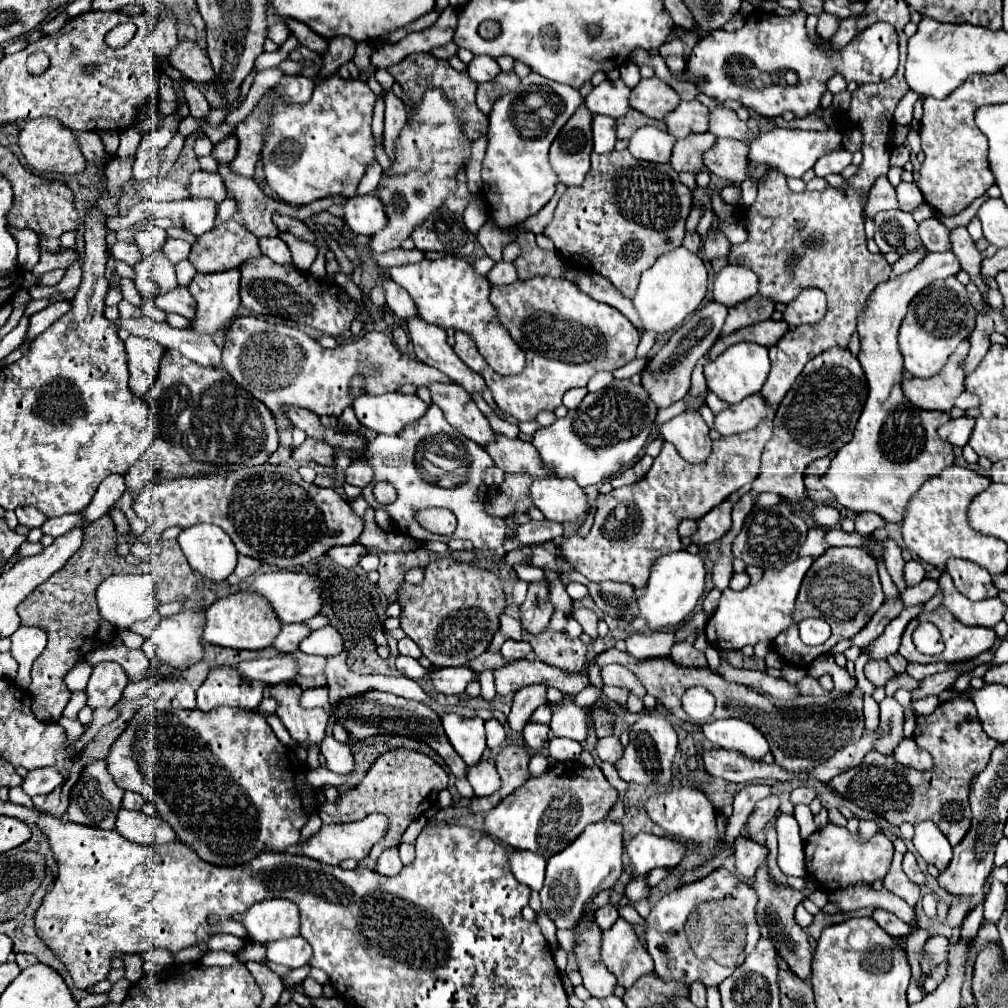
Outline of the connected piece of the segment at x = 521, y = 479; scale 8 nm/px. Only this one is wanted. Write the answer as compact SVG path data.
M508 473L498 493L486 503L486 513L490 513L492 517L502 517L502 519L512 513L524 513L532 505L528 495L530 481L532 477L526 477L522 473Z

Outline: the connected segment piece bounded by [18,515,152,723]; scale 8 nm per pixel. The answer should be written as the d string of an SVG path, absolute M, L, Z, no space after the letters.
M104 515L102 519L94 521L92 525L86 527L86 533L84 533L84 541L82 541L82 547L70 557L70 561L66 561L66 565L54 573L54 577L50 577L48 581L44 581L42 585L38 585L20 605L18 605L18 615L22 619L22 625L36 625L36 627L42 627L46 629L47 633L47 645L40 656L34 661L31 669L32 685L30 685L30 695L32 695L32 713L38 717L38 721L42 723L50 723L50 721L58 721L64 707L68 705L72 693L66 689L64 685L64 675L68 673L68 669L72 669L80 657L96 647L102 647L102 645L108 645L108 641L112 639L110 635L114 633L114 627L112 625L106 625L106 621L102 621L100 613L98 613L98 607L96 607L96 589L98 585L114 575L114 573L146 573L146 565L152 565L152 563L142 563L142 565L130 565L124 557L120 557L116 553L116 547L118 547L118 531L116 531L116 525L112 521L110 515Z

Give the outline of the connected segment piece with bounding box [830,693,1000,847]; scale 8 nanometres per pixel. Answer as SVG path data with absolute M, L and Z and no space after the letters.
M960 693L954 699L940 703L932 715L918 715L912 739L934 757L934 767L930 771L916 771L906 765L898 765L894 759L886 761L884 755L872 751L860 765L834 777L830 785L844 797L852 799L858 807L884 817L892 825L932 819L954 847L972 825L968 799L970 785L974 777L986 769L990 755L1000 741L986 735L978 721L976 705L968 693Z

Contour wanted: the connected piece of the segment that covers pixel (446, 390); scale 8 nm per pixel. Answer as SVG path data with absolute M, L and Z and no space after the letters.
M434 383L428 389L432 393L432 403L444 411L446 421L456 427L462 435L482 447L492 439L494 431L488 425L488 419L476 407L468 391L454 383Z

